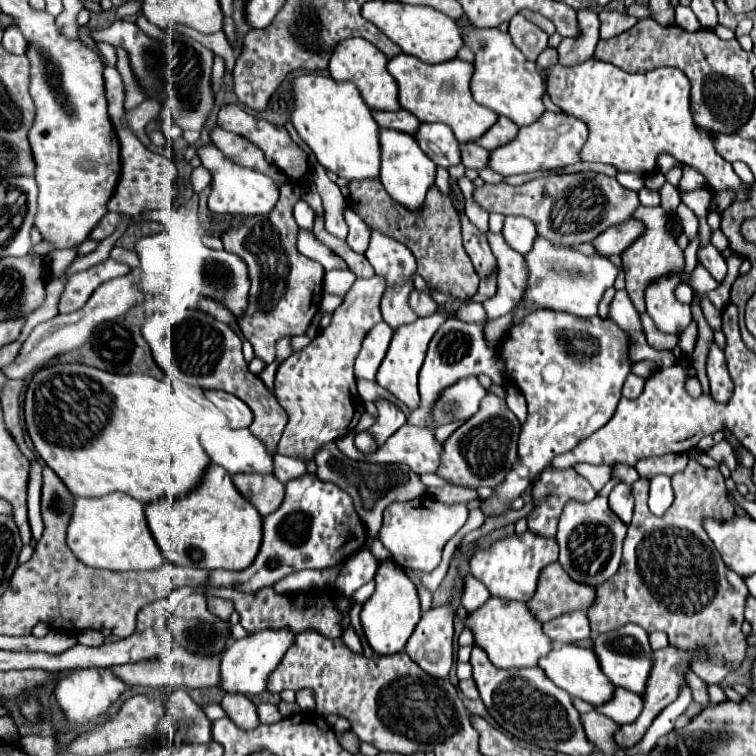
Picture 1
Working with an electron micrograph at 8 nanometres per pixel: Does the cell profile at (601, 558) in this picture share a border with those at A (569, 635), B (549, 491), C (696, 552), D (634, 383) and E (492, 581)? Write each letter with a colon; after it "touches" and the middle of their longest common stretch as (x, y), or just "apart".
A: apart
B: touches (565, 505)
C: touches (620, 560)
D: apart
E: touches (558, 548)

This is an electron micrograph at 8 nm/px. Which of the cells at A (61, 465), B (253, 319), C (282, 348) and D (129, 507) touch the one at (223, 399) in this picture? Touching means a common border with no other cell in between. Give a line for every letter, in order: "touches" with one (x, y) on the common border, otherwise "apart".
A: touches (217, 408)
B: apart
C: apart
D: apart

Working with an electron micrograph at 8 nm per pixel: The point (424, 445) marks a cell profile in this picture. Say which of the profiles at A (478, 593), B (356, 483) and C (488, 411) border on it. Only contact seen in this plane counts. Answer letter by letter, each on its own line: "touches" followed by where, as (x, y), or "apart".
A: apart
B: touches (395, 463)
C: touches (439, 459)

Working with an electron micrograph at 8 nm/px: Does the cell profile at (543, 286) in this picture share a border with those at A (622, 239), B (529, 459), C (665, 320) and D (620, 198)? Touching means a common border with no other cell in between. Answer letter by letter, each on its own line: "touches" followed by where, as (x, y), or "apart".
A: touches (602, 256)
B: touches (556, 311)
C: apart
D: touches (554, 240)

